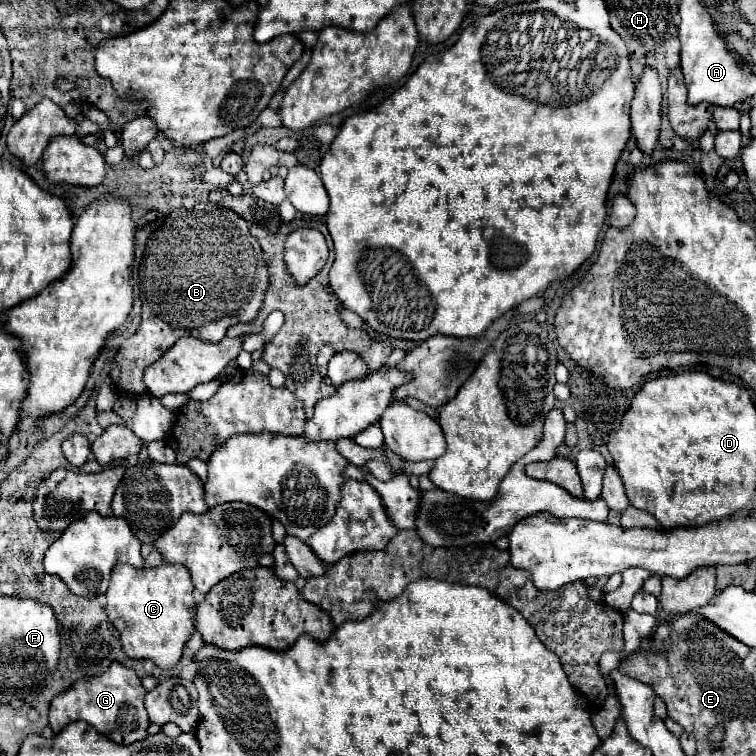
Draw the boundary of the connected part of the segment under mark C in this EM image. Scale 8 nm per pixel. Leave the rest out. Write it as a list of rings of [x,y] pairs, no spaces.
[[[118,564],[112,570],[106,590],[108,618],[120,632],[122,650],[128,658],[150,658],[158,668],[174,668],[182,656],[182,648],[194,630],[194,584],[190,572],[182,564],[160,564],[156,568],[134,568]]]

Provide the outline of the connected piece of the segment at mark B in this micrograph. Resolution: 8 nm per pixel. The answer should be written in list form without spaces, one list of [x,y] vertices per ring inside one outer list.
[[[196,204],[192,210],[172,210],[152,232],[146,242],[146,252],[140,264],[140,292],[142,292],[142,322],[112,360],[110,380],[124,396],[140,396],[146,392],[144,370],[156,362],[164,350],[182,336],[192,336],[208,342],[218,342],[226,330],[238,322],[252,322],[258,314],[268,286],[268,268],[262,258],[260,244],[252,238],[250,226],[236,212],[218,204]]]

